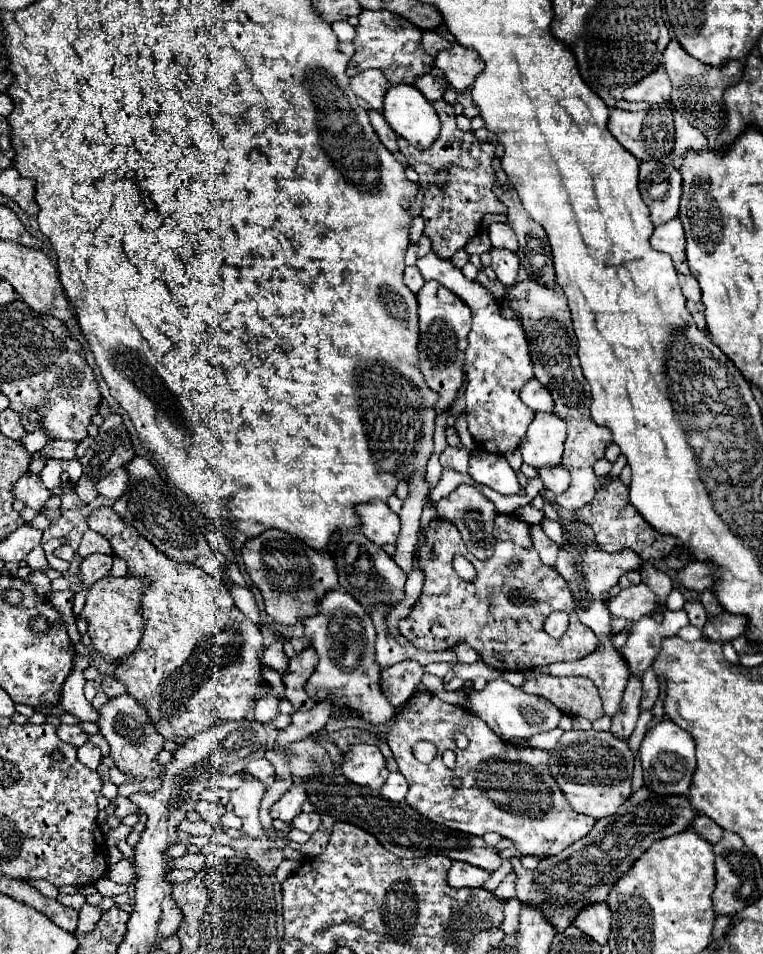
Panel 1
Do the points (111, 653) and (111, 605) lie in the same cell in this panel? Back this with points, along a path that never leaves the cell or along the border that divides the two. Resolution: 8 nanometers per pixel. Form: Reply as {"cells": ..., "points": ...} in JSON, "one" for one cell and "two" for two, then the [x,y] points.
{"cells":"one","points":[[114,650]]}

